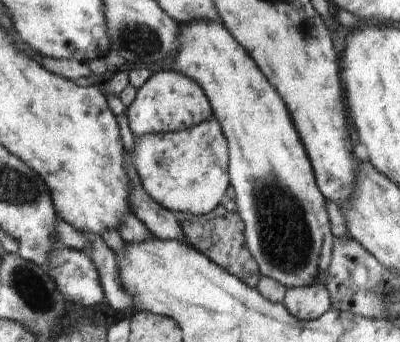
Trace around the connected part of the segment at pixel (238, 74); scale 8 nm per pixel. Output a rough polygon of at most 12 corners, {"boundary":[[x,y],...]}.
{"boundary":[[180,21],[260,274],[325,285],[335,239],[285,102],[221,22]]}

